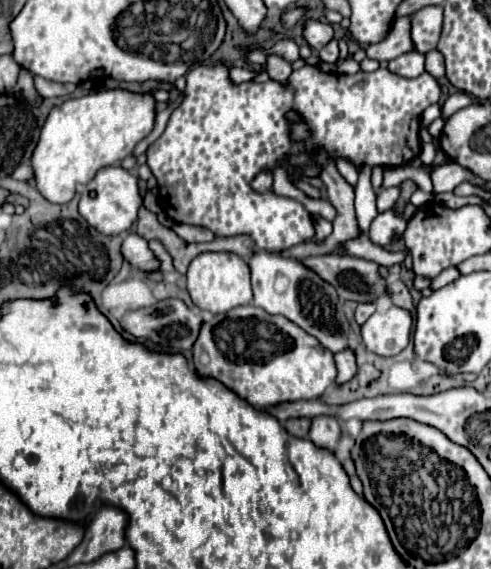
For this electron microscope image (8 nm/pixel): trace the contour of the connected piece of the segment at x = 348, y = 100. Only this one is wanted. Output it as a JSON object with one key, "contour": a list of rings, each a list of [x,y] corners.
{"contour":[[[304,66],[300,70],[294,70],[290,76],[290,106],[296,108],[310,124],[312,138],[306,144],[312,146],[324,146],[330,154],[340,154],[350,158],[356,166],[362,166],[364,162],[370,166],[402,166],[408,164],[412,158],[420,152],[420,140],[418,140],[418,122],[420,114],[426,106],[436,104],[440,98],[440,86],[434,76],[428,72],[420,74],[418,78],[402,78],[388,68],[380,68],[376,72],[358,72],[354,76],[348,74],[328,74],[314,66]]]}

